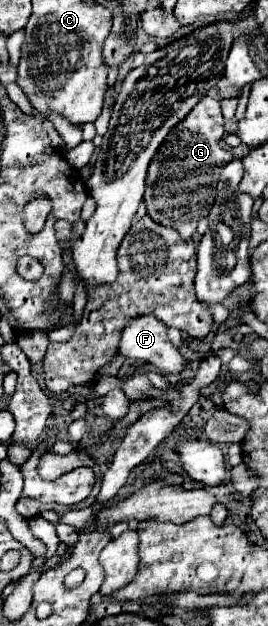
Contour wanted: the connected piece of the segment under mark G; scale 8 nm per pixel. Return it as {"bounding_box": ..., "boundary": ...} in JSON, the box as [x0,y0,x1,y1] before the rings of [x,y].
{"bounding_box":[145,96,233,238],"boundary":[[[207,96],[193,108],[193,112],[189,112],[185,122],[179,122],[177,128],[173,128],[173,134],[165,138],[161,150],[157,150],[153,162],[149,164],[145,182],[147,214],[157,224],[177,230],[181,238],[191,238],[197,222],[209,214],[219,172],[233,160],[233,154],[221,146],[223,134],[221,104],[217,98]]]}

